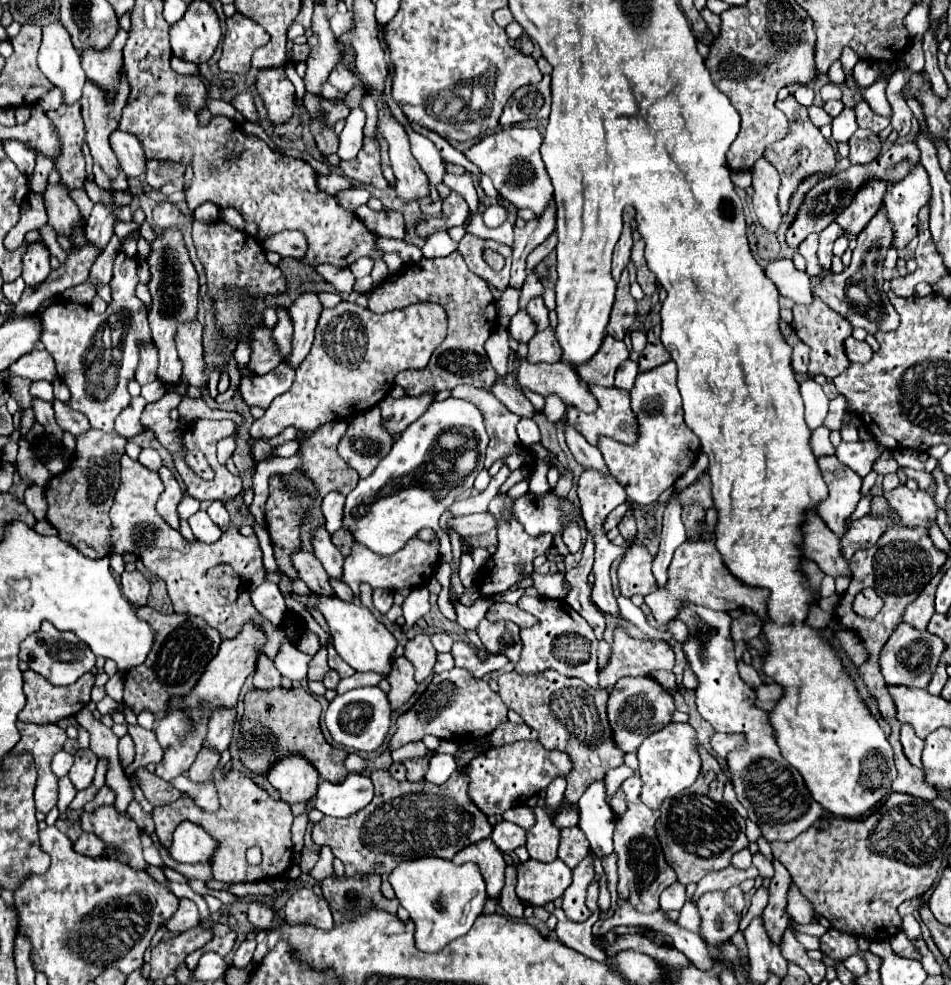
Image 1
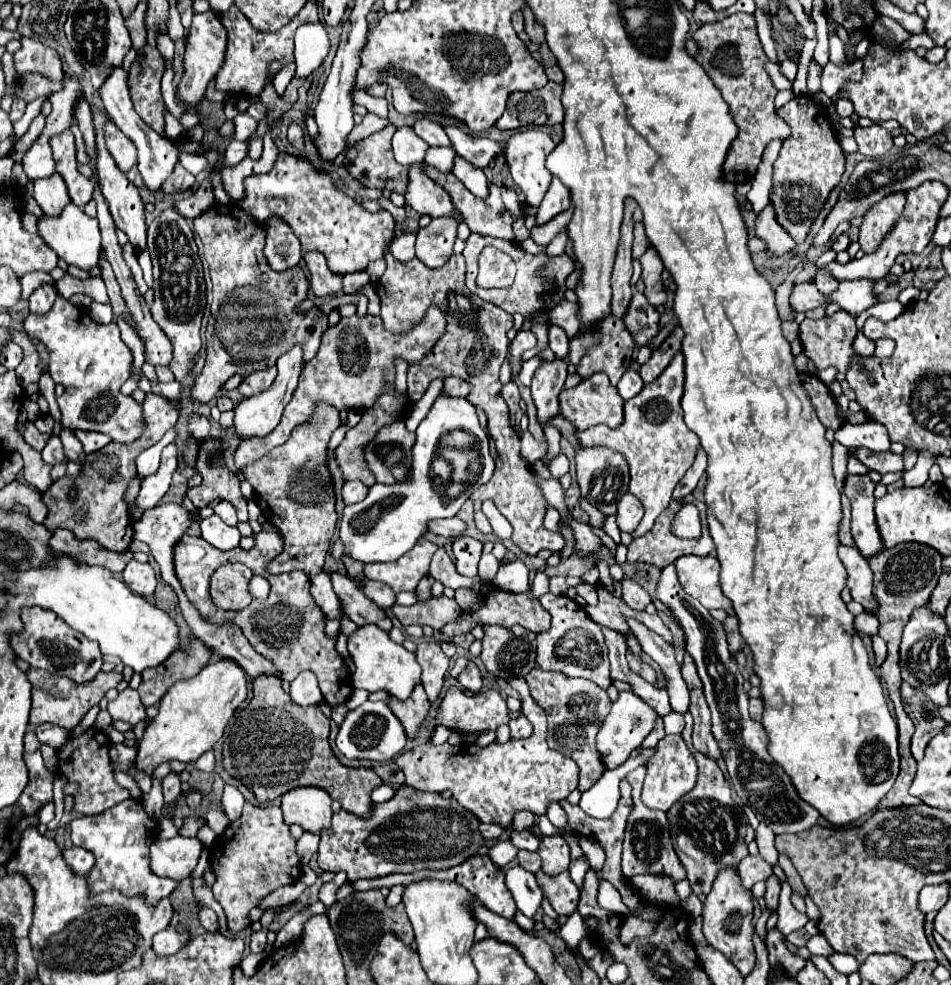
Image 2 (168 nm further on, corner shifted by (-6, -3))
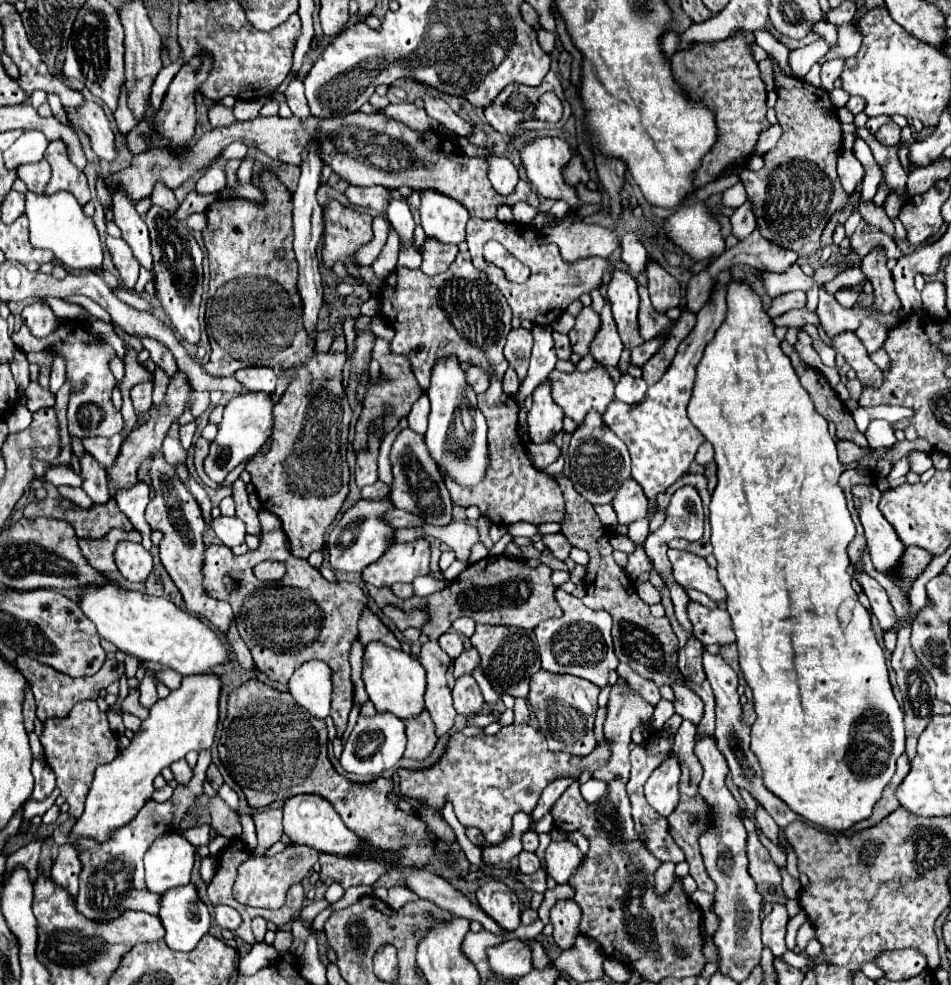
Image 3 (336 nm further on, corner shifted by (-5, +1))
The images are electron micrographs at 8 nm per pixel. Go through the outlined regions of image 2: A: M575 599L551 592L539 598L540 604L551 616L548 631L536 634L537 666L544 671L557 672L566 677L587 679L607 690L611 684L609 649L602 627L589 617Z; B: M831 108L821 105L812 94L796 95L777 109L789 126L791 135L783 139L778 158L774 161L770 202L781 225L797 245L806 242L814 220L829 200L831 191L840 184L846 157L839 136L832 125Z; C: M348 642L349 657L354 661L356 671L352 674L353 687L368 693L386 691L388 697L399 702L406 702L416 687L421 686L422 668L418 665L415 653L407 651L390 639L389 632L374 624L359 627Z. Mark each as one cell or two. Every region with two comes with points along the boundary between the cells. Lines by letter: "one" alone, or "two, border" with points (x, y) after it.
A: one
B: one
C: one

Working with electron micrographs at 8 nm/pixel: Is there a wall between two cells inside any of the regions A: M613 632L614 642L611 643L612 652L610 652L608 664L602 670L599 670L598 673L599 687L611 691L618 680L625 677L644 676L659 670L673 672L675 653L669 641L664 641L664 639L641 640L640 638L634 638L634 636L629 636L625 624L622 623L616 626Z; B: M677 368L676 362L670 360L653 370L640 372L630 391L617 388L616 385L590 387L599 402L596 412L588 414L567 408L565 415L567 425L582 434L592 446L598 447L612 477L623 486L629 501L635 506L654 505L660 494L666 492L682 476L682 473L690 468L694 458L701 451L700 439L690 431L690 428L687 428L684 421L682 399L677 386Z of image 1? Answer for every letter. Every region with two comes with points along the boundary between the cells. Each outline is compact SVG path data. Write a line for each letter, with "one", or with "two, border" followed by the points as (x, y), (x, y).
A: one
B: two, border (630, 391), (630, 404), (638, 422), (637, 439), (629, 445), (605, 436), (597, 446)

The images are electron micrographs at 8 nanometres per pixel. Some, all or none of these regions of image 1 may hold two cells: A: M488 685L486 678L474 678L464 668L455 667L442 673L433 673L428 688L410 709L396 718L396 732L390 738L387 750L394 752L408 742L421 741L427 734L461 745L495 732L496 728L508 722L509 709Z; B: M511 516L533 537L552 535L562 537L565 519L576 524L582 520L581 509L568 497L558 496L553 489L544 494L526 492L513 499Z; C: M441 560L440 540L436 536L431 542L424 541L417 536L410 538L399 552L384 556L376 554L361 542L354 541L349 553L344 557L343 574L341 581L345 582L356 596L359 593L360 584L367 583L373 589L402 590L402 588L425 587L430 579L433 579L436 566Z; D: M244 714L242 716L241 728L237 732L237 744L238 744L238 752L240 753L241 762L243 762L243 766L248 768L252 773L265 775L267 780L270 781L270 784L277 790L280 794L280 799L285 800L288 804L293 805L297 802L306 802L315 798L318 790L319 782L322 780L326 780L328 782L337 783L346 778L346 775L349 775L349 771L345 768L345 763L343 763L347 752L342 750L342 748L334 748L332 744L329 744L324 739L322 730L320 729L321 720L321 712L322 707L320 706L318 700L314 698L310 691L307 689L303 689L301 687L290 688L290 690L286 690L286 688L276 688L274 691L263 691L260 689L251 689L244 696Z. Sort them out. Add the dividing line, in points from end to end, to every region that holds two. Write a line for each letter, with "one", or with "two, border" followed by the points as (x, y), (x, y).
A: one
B: one
C: one
D: two, border (265, 775), (266, 770), (280, 756), (290, 752), (297, 752), (311, 763), (322, 779)

